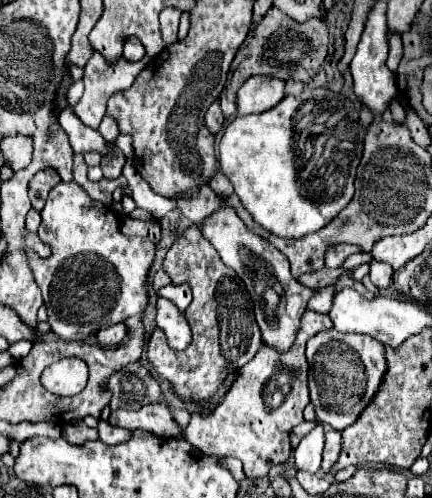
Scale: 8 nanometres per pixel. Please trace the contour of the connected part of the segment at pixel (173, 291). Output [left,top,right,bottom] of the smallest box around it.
[158,283,192,311]

